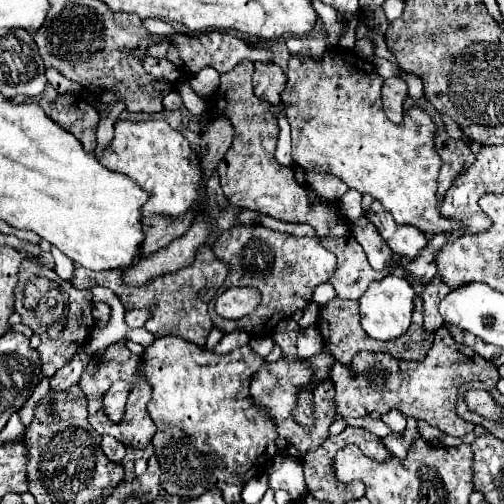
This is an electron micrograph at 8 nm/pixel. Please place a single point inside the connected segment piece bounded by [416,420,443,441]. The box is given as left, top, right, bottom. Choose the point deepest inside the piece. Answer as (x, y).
(428, 432)

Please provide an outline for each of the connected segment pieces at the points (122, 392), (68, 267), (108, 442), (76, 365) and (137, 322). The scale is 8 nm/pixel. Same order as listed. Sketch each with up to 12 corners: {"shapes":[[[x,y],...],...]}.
{"shapes":[[[117,382],[105,394],[103,406],[113,422],[120,422],[132,386]],[[55,246],[51,254],[55,258],[55,272],[63,280],[71,280],[73,262],[61,254]],[[103,436],[101,448],[113,462],[121,462],[125,446],[115,438]],[[81,348],[51,378],[53,390],[75,386],[89,354]],[[147,310],[125,312],[125,324],[129,328],[143,328]]]}

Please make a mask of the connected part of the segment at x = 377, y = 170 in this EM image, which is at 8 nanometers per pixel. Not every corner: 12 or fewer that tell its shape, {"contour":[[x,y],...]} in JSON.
{"contour":[[355,52],[291,56],[293,160],[381,200],[397,224],[439,214],[437,126],[401,124]]}

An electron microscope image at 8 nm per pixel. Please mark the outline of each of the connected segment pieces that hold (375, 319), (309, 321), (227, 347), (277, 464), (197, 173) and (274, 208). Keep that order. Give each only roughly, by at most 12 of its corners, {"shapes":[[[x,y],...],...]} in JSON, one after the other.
{"shapes":[[[389,274],[359,298],[363,330],[393,340],[411,324],[417,292]],[[311,302],[297,322],[301,328],[316,324],[320,305]],[[243,330],[229,332],[215,346],[217,354],[229,354],[237,346],[249,344]],[[279,456],[267,468],[269,486],[305,498],[301,462]],[[165,120],[117,122],[99,158],[181,218],[203,190],[197,154]],[[253,62],[221,74],[215,114],[233,144],[217,166],[231,206],[347,234],[331,202],[311,204],[275,160],[271,104],[253,94]]]}

